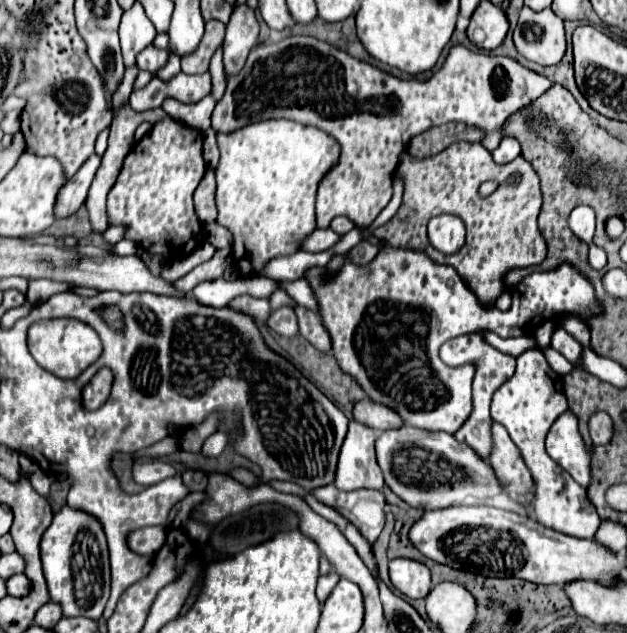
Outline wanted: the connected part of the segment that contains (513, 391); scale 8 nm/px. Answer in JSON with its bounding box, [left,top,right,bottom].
[490,351,600,539]

